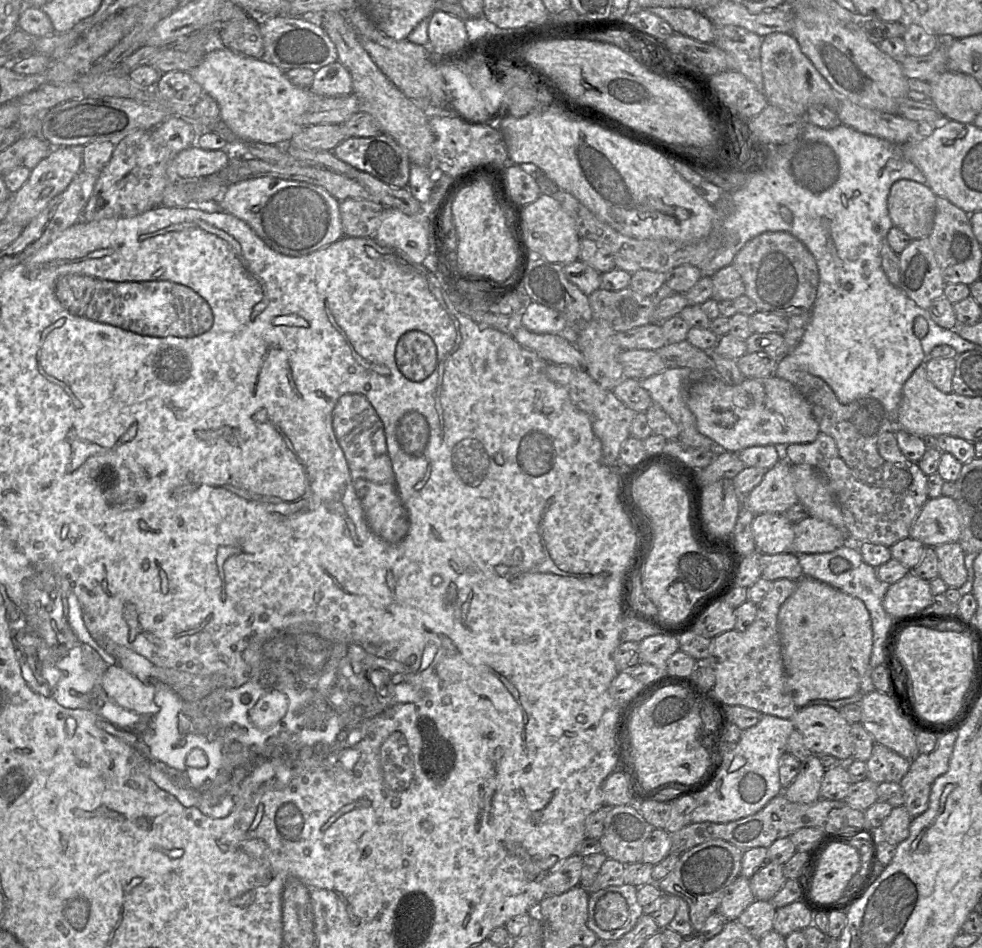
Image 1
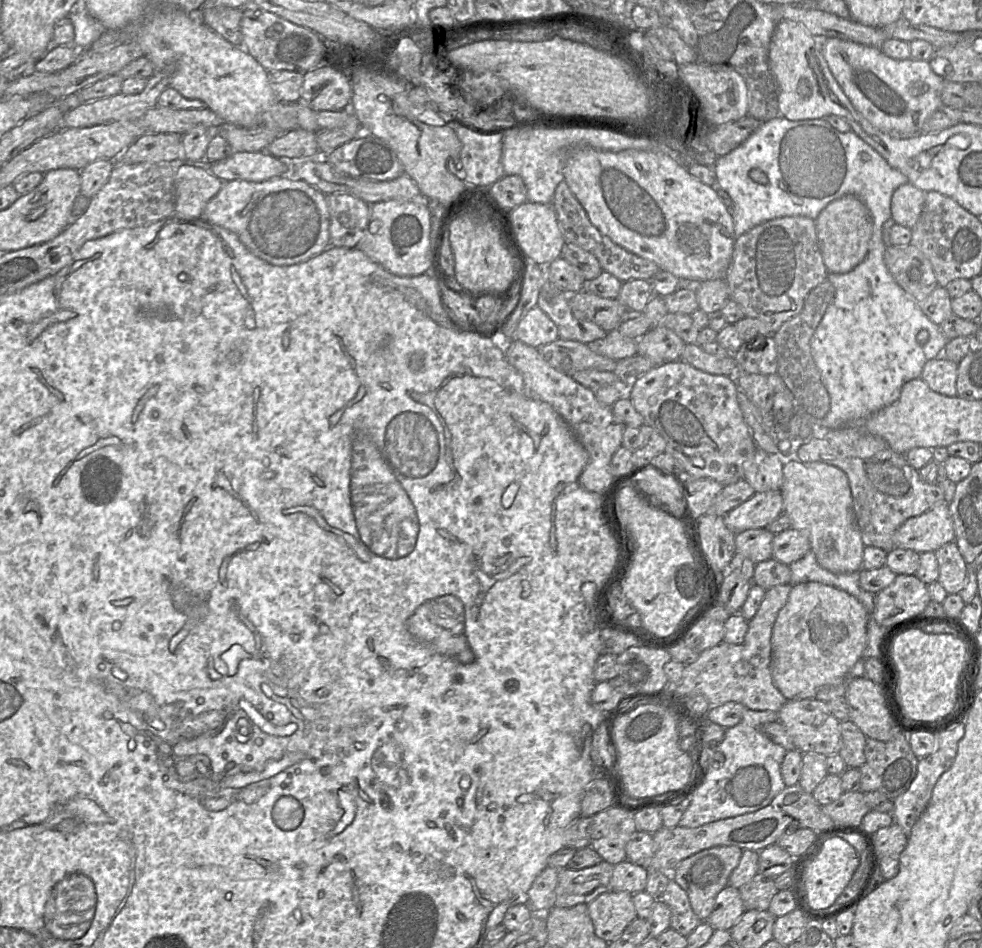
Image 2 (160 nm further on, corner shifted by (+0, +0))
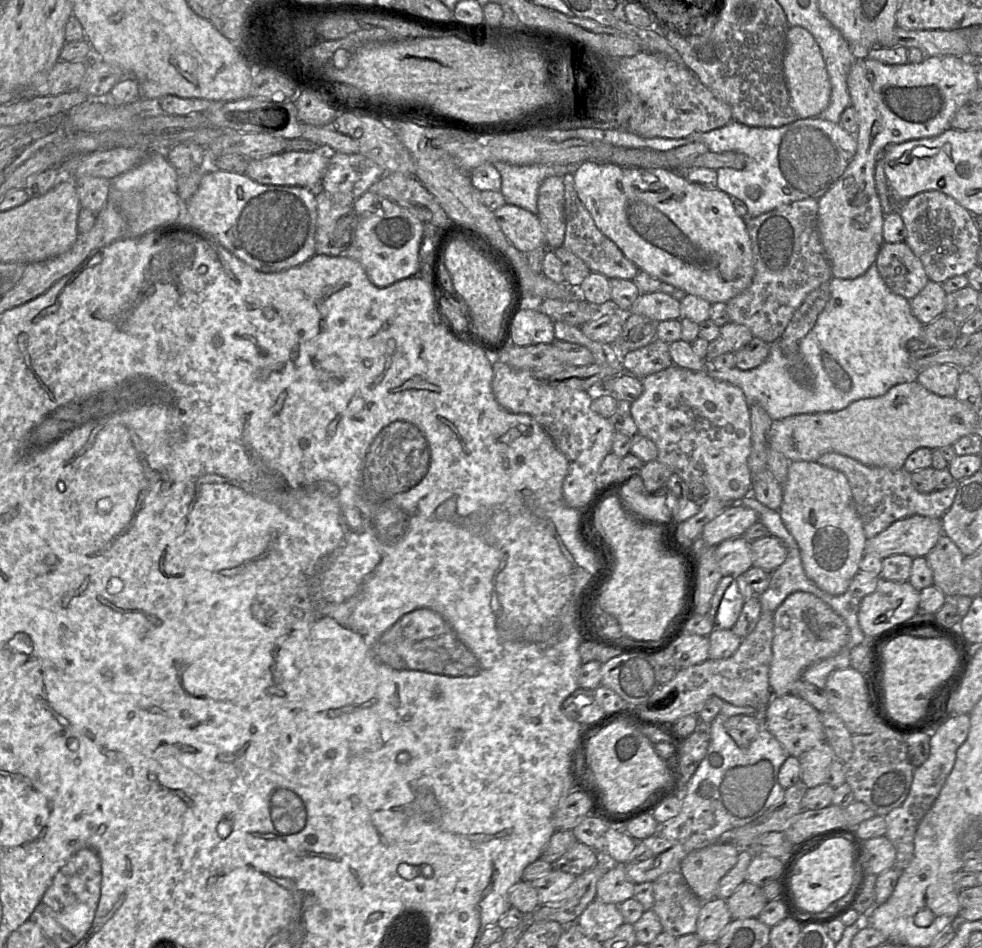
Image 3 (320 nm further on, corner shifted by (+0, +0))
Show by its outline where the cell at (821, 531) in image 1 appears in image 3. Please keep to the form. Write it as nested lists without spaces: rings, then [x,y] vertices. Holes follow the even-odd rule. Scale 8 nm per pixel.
[[[773,535],[751,542],[753,566],[772,572],[787,557],[787,548],[782,540]]]

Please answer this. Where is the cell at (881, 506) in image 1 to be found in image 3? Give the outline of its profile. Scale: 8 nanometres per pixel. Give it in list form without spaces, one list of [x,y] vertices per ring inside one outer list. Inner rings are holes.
[[[836,452],[825,453],[816,462],[838,470],[847,477],[867,539],[875,537],[894,522],[913,515],[941,519],[952,506],[958,490],[958,482],[954,482],[952,486],[943,490],[920,493],[912,484],[911,473],[904,468],[891,470],[884,467],[867,466]]]

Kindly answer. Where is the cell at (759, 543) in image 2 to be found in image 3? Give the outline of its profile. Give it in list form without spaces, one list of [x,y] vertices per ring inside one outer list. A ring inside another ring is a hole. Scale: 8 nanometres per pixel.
[[[743,536],[721,542],[715,547],[715,554],[723,576],[737,577],[753,566],[751,542]]]

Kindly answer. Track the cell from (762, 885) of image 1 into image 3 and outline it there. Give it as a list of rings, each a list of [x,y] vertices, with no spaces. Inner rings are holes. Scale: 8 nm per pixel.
[[[747,881],[727,899],[732,920],[758,918],[767,903],[763,888]]]

